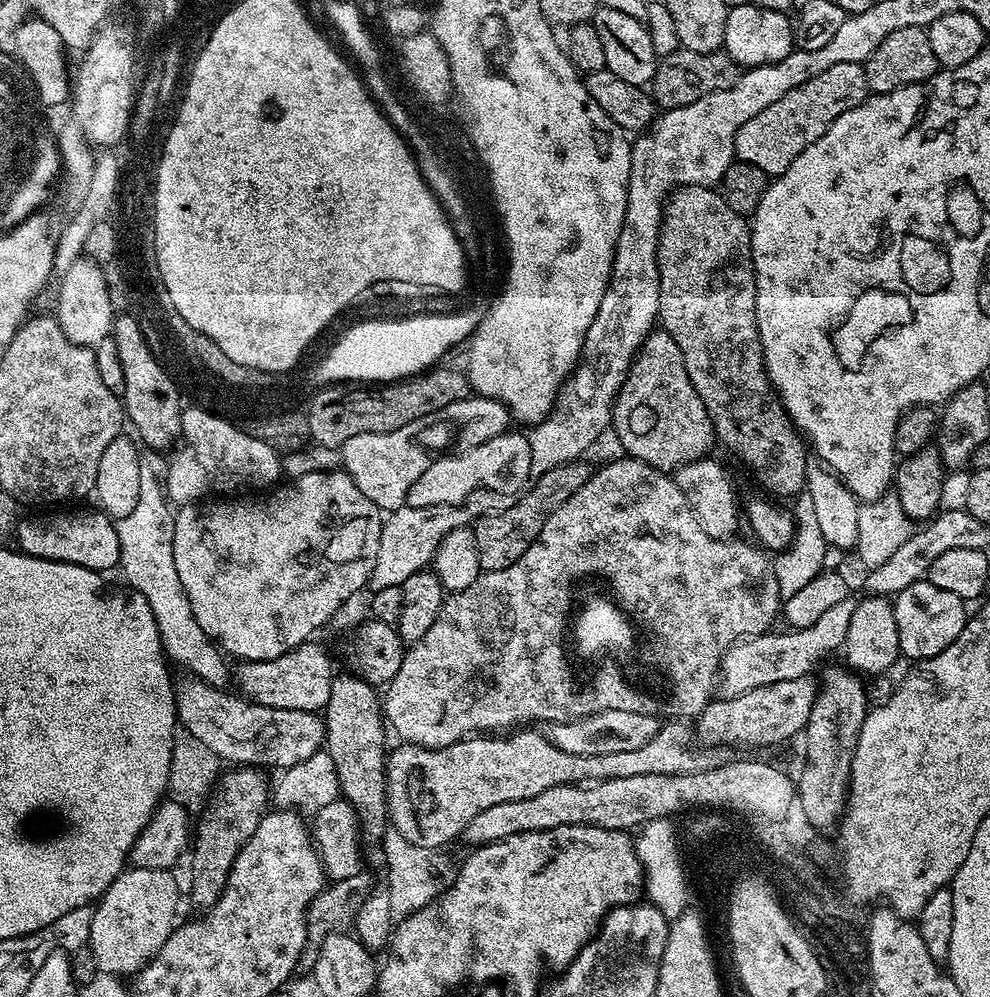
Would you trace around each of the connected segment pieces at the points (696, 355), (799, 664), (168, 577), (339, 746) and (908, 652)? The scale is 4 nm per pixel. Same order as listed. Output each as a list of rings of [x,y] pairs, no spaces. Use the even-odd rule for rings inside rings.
[[[685,184],[664,202],[664,217],[656,238],[656,261],[660,279],[659,323],[682,350],[686,374],[690,374],[690,382],[710,414],[717,441],[724,443],[756,475],[766,491],[773,492],[768,494],[795,497],[808,479],[810,452],[768,380],[764,365],[756,321],[756,271],[752,268],[749,221],[735,213],[715,187]]]
[[[847,598],[822,614],[818,622],[809,628],[776,632],[769,630],[761,636],[746,636],[743,640],[735,640],[724,651],[720,664],[732,664],[732,698],[738,694],[746,694],[746,690],[758,690],[758,686],[770,686],[774,682],[790,682],[790,678],[802,678],[809,675],[812,667],[827,652],[843,649],[846,630],[850,626],[850,618],[854,614],[857,601]]]
[[[144,462],[140,470],[140,495],[138,506],[121,520],[115,521],[119,530],[118,546],[120,547],[119,571],[124,571],[124,576],[129,580],[131,587],[140,592],[150,602],[150,610],[154,610],[154,618],[158,622],[160,640],[164,643],[164,651],[167,659],[172,660],[187,675],[197,676],[202,682],[206,682],[215,688],[224,688],[228,680],[228,666],[224,662],[226,656],[223,651],[208,635],[198,626],[198,618],[190,610],[190,598],[186,598],[186,590],[182,590],[182,582],[178,582],[178,570],[174,570],[174,522],[176,517],[170,507],[170,501],[162,487],[161,481],[154,478],[154,470],[149,463]]]
[[[351,674],[352,676],[333,675],[332,685],[330,686],[330,698],[327,706],[322,709],[324,717],[324,741],[326,743],[326,751],[330,754],[330,758],[334,758],[334,770],[338,770],[338,782],[340,783],[340,796],[350,802],[350,806],[354,806],[356,816],[360,819],[360,830],[362,840],[365,845],[376,844],[384,836],[384,824],[389,823],[388,819],[388,774],[386,771],[386,747],[384,748],[384,732],[386,733],[386,724],[382,719],[382,700],[378,695],[377,689],[371,682],[365,680],[359,674]]]
[[[926,578],[906,586],[906,590],[897,592],[892,609],[894,610],[894,618],[898,622],[898,642],[901,653],[905,657],[909,656],[912,662],[929,660],[931,656],[942,654],[942,650],[946,650],[946,646],[950,646],[958,638],[958,634],[962,634],[966,619],[964,608],[966,608],[965,601],[960,600],[958,594],[950,594],[950,590],[942,590]]]

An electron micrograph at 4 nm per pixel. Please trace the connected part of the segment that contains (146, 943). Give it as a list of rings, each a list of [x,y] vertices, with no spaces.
[[[129,867],[100,897],[92,908],[92,925],[87,946],[92,949],[101,973],[117,978],[140,971],[177,927],[176,907],[180,888],[167,868]]]

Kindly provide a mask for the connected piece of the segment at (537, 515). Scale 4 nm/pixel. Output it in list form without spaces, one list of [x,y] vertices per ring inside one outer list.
[[[581,458],[571,460],[565,464],[554,466],[550,470],[539,473],[531,481],[530,487],[523,494],[518,495],[505,508],[500,508],[497,512],[488,512],[480,521],[475,521],[472,533],[474,542],[478,542],[478,562],[481,572],[493,572],[494,570],[506,570],[506,566],[514,566],[526,550],[538,538],[542,526],[546,526],[546,518],[570,498],[592,476],[593,465],[587,464],[587,459]]]

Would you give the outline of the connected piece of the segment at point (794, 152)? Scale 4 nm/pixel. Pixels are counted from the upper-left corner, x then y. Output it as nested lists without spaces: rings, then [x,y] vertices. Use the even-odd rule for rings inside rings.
[[[838,62],[838,66],[830,66],[818,78],[810,78],[810,82],[782,94],[778,102],[766,106],[762,114],[754,114],[750,122],[741,126],[736,135],[735,159],[758,166],[769,178],[780,176],[806,146],[818,142],[830,130],[834,118],[846,110],[854,110],[869,95],[863,64]]]

